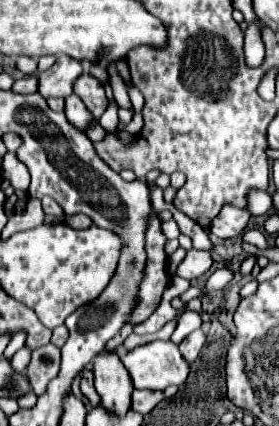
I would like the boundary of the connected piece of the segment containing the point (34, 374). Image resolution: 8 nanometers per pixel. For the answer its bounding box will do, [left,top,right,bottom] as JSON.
[26,344,60,396]

